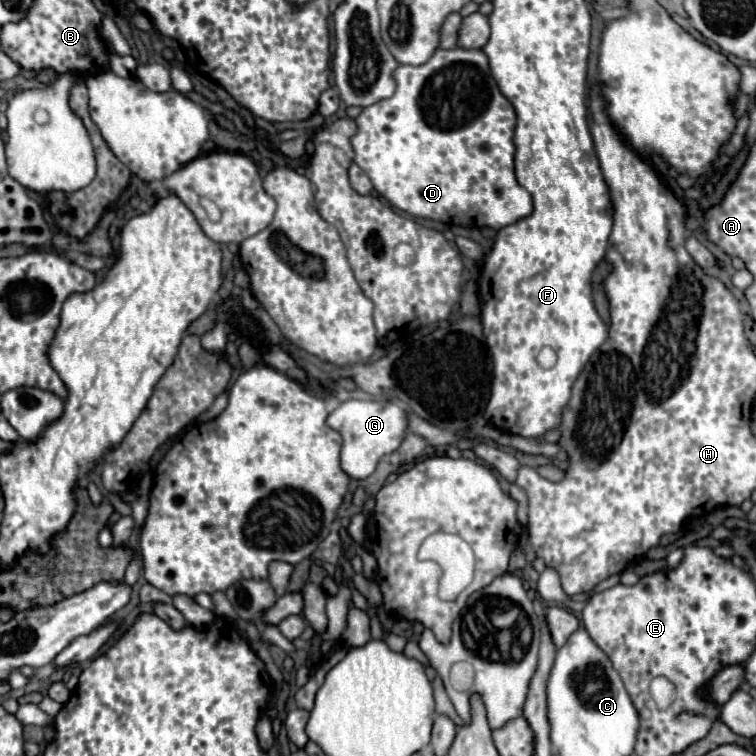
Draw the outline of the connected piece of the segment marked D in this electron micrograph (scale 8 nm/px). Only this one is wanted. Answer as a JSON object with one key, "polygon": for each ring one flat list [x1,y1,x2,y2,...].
{"polygon":[[437,49,433,57,419,65,399,65,397,71,393,71,393,79,397,83,397,89,393,97,381,99,381,103,373,103,373,107,365,107,359,117,355,119,357,123,357,133,351,137,351,145,355,151,355,163,369,175,373,187,377,189,379,195,383,195,393,207,407,211,415,217,425,217,433,221,443,221,447,225,463,225,463,227,491,227,491,229,503,229,533,211,533,201,531,195,525,187,521,187,515,179,515,169,513,169,513,155,515,155,515,143,513,143,513,133,517,125,517,115,513,109,513,103,499,91,491,69,487,55,481,49]]}

